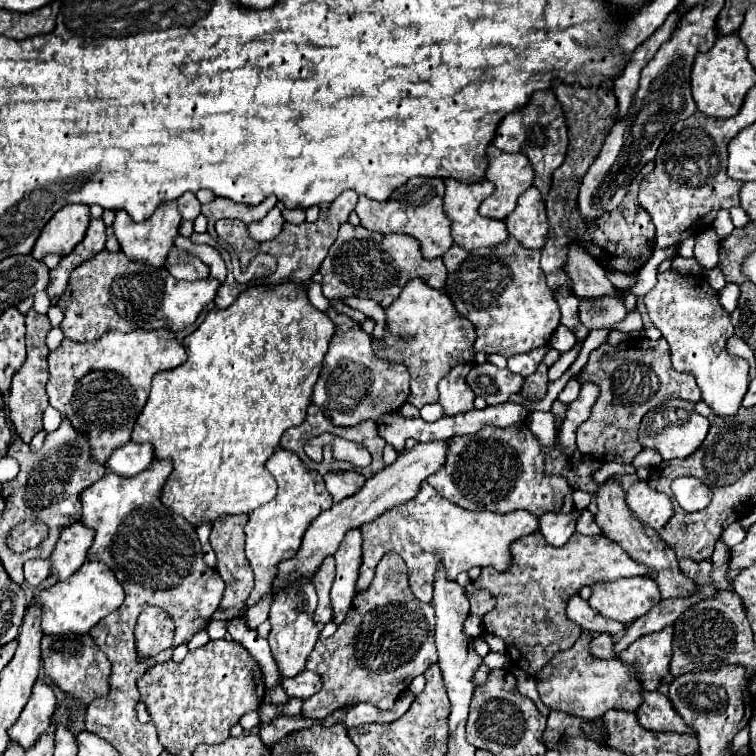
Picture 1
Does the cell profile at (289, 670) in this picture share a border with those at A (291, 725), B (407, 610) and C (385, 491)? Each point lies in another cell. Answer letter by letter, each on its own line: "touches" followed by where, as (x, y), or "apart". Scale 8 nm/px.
A: apart
B: touches (311, 652)
C: touches (283, 588)

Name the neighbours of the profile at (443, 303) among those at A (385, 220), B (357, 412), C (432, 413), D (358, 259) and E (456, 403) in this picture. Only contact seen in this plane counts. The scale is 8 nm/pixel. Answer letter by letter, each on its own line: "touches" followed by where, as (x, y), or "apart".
A: apart
B: touches (400, 362)
C: touches (427, 403)
D: touches (407, 283)
E: touches (446, 375)

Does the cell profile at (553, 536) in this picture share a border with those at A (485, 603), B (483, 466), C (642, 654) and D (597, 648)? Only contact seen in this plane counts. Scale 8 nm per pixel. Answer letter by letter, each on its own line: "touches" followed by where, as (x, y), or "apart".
A: apart
B: touches (557, 512)
C: apart
D: apart

